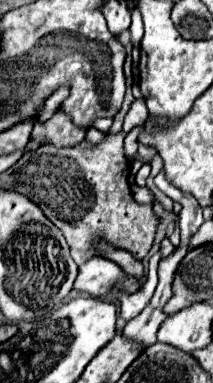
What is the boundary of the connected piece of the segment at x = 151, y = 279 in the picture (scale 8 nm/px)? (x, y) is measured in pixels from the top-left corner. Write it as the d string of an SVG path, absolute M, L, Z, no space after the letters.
M156 252L152 258L150 258L150 270L148 270L148 280L144 284L142 290L134 292L134 294L122 294L118 300L120 300L120 314L122 318L128 322L132 318L136 318L144 308L146 304L150 302L152 294L154 294L154 288L158 284L158 276L156 276L156 270L158 270L158 262L160 262L160 252Z

